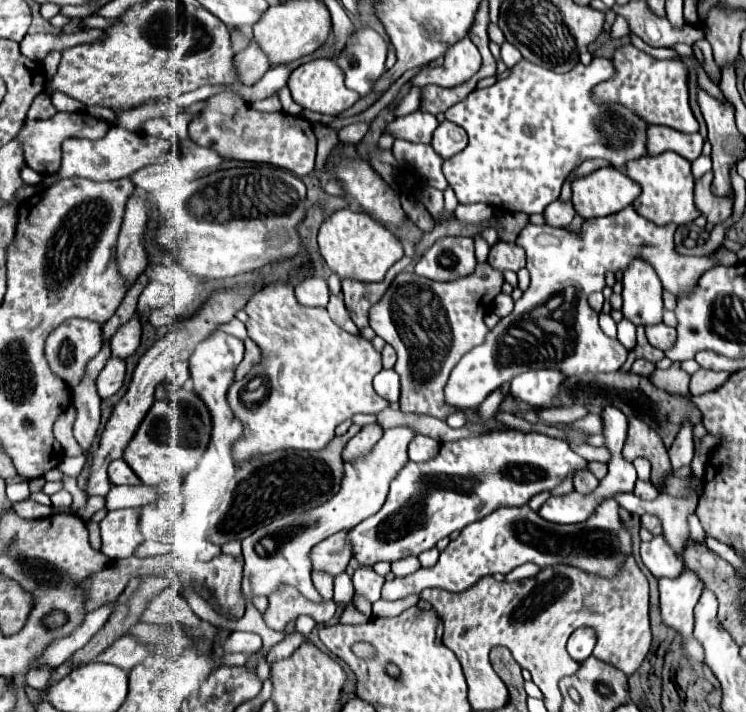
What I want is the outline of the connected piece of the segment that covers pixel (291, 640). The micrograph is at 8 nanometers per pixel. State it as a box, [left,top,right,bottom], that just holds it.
[267,631,303,663]

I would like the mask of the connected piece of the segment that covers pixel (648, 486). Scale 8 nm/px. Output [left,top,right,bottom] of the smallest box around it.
[633,481,659,499]

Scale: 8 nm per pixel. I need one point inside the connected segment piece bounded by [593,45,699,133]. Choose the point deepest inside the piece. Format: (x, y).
(656, 89)

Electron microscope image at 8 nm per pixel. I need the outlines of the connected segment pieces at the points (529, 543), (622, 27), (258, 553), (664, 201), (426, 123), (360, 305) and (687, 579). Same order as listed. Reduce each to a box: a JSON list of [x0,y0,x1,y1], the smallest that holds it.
[[381,499,631,601],[611,15,629,39],[243,427,415,601],[627,151,701,225],[385,111,439,143],[341,257,411,329],[659,571,705,663]]

